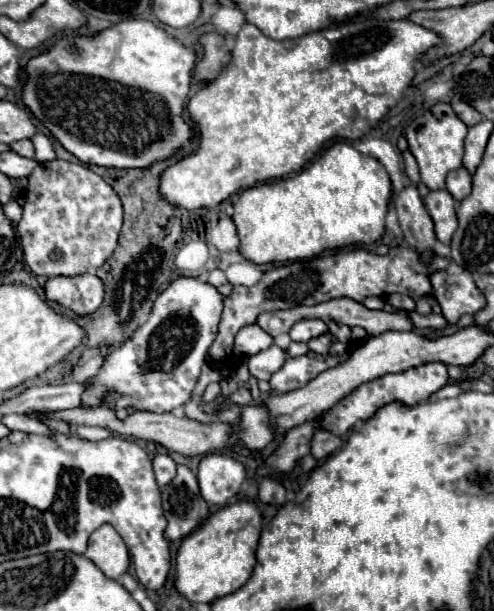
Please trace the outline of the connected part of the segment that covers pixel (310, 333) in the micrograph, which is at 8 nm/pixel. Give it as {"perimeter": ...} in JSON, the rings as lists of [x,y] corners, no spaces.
{"perimeter":[[[302,319],[302,321],[298,321],[298,323],[290,329],[292,341],[304,341],[304,343],[308,343],[310,339],[320,337],[320,335],[324,335],[324,333],[328,333],[328,327],[326,327],[326,323],[320,321],[320,319]]]}

